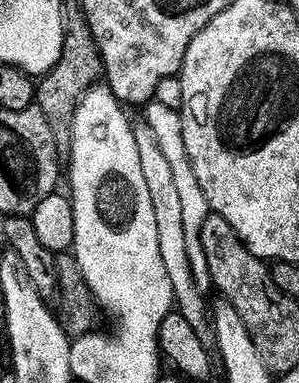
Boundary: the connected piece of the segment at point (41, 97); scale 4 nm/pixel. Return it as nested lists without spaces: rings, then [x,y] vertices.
[[[82,18],[68,19],[63,29],[63,49],[61,58],[50,70],[38,77],[35,86],[34,103],[43,111],[49,126],[55,135],[55,142],[60,146],[70,145],[71,119],[75,107],[88,88],[98,85],[104,75],[103,59],[97,50],[97,42],[89,30],[87,21]]]

